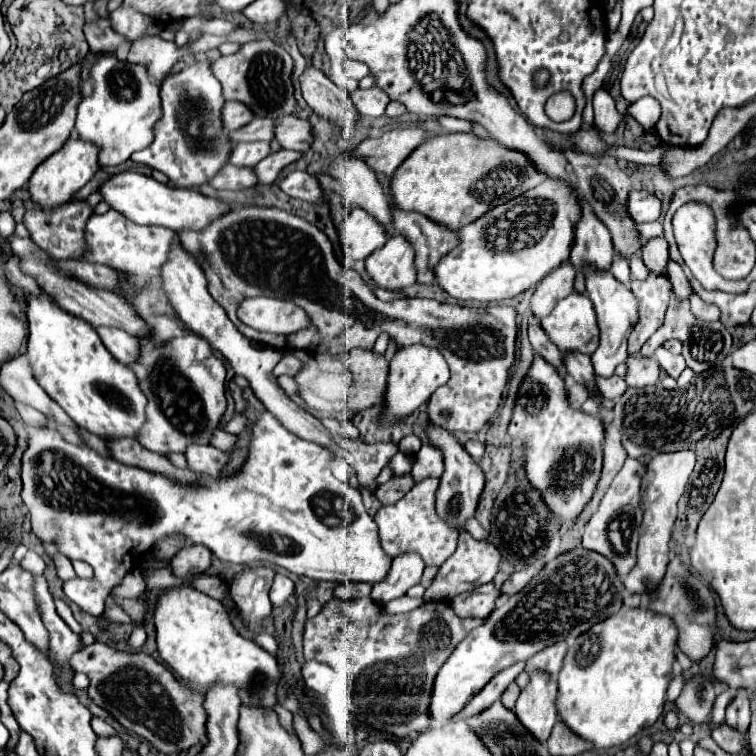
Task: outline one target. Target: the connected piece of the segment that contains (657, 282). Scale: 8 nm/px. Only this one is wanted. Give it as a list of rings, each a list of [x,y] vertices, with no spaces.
[[[650,274],[646,282],[632,280],[632,292],[640,304],[640,320],[628,338],[628,352],[638,352],[642,344],[662,326],[664,318],[660,318],[660,296],[668,296],[670,280],[666,276]]]

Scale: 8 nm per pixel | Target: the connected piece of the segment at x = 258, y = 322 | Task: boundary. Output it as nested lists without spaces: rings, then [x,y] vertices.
[[[270,296],[244,300],[238,308],[238,318],[256,330],[274,334],[298,332],[300,328],[308,326],[308,316],[304,316],[304,310],[296,308],[296,304],[288,300],[278,300]]]

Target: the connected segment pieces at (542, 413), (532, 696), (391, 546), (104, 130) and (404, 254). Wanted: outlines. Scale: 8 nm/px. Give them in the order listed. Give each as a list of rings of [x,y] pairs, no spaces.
[[[534,354],[530,370],[518,388],[508,434],[522,440],[526,480],[540,494],[552,520],[558,526],[576,522],[600,480],[606,430],[596,416],[570,406],[564,376],[540,354]]]
[[[534,672],[514,706],[514,714],[540,744],[548,742],[550,732],[558,722],[556,682],[546,672]]]
[[[428,478],[416,484],[396,504],[382,506],[376,512],[374,522],[378,524],[380,546],[390,558],[400,556],[402,552],[418,552],[426,566],[442,566],[446,558],[452,556],[452,552],[456,550],[458,532],[436,514],[436,490],[438,490],[438,480]]]
[[[114,54],[98,56],[96,64],[90,68],[90,76],[94,80],[94,92],[92,92],[92,96],[84,98],[78,106],[76,132],[78,132],[80,138],[100,146],[100,156],[98,156],[100,166],[124,164],[130,158],[132,152],[150,146],[152,140],[154,140],[154,128],[156,128],[158,120],[162,118],[160,88],[150,80],[146,66],[132,64],[132,62],[126,62],[126,60],[118,60]]]
[[[402,234],[390,236],[382,248],[374,250],[368,256],[366,270],[370,278],[386,290],[400,290],[412,286],[416,280],[412,244]]]

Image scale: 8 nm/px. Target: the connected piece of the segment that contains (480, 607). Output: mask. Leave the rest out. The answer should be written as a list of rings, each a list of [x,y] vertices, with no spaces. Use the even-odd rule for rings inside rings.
[[[482,584],[480,588],[474,588],[470,594],[462,592],[450,598],[450,606],[460,618],[468,618],[468,616],[486,618],[492,612],[498,594],[500,592],[496,590],[494,584]]]

